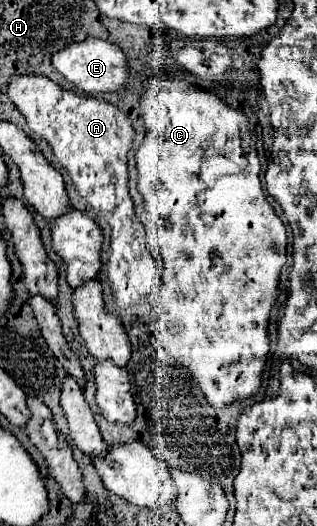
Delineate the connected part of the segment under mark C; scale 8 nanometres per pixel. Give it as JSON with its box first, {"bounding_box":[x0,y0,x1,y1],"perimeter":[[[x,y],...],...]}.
{"bounding_box":[136,77,286,407],"perimeter":[[[150,77],[140,87],[140,105],[138,111],[146,125],[146,135],[136,151],[136,169],[138,169],[138,191],[144,197],[144,207],[148,213],[148,223],[142,223],[146,231],[147,249],[150,249],[156,262],[163,263],[162,285],[160,287],[160,299],[158,299],[158,313],[156,321],[152,321],[150,331],[152,335],[162,343],[162,347],[172,355],[172,359],[188,369],[188,373],[194,377],[202,393],[206,395],[208,403],[214,407],[224,407],[236,399],[246,399],[254,395],[260,387],[260,375],[264,369],[266,355],[270,351],[268,339],[266,339],[266,327],[270,309],[276,303],[278,297],[278,279],[280,269],[286,263],[286,227],[272,209],[272,205],[266,201],[266,195],[262,191],[260,183],[260,159],[256,151],[256,133],[254,125],[248,121],[248,117],[242,111],[232,109],[224,99],[220,99],[216,93],[208,89],[200,89],[188,81],[176,81],[170,77]]]}

